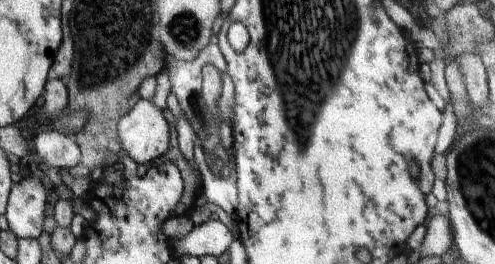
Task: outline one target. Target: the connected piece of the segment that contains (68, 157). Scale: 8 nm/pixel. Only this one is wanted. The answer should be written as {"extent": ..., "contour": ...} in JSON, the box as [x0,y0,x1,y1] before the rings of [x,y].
{"extent":[30,130,81,170],"contour":[[[57,130],[39,132],[37,136],[30,138],[30,143],[31,152],[35,154],[39,165],[61,170],[61,168],[73,168],[81,160],[79,145],[63,132]]]}

